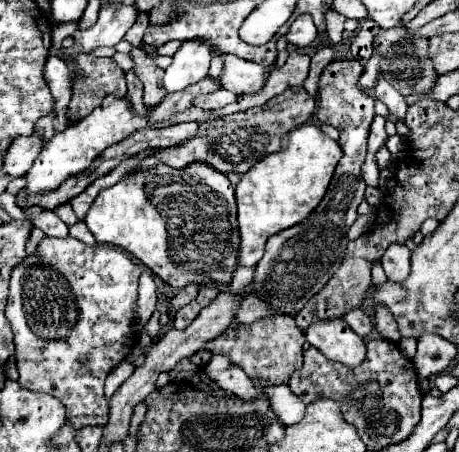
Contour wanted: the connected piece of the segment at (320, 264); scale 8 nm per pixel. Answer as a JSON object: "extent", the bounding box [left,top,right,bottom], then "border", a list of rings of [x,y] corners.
{"extent":[253,60,375,316],"border":[[[357,60],[331,62],[319,80],[319,108],[317,118],[325,124],[339,128],[339,146],[343,158],[335,168],[333,180],[319,206],[301,222],[267,240],[265,256],[259,260],[253,288],[255,294],[277,306],[279,314],[295,316],[311,296],[315,296],[343,260],[347,246],[347,230],[357,218],[357,206],[365,198],[365,180],[361,178],[361,166],[367,152],[367,136],[371,120],[375,118],[373,98],[359,88],[359,76],[363,66]]]}

